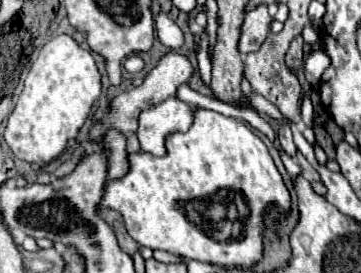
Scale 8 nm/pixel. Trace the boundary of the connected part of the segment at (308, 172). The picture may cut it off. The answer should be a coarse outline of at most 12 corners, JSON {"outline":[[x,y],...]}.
{"outline":[[298,151],[296,160],[309,181],[320,181],[319,173]]}

